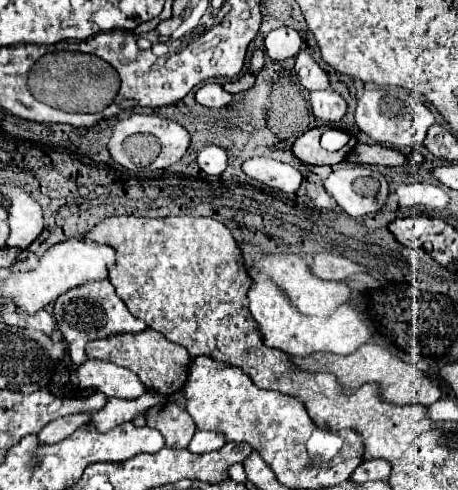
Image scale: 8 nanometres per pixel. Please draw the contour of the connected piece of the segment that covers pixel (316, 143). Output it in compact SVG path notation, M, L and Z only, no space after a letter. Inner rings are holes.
M316 127L316 129L308 129L304 135L300 135L294 145L292 145L292 153L296 159L300 159L306 165L336 165L340 163L348 151L354 149L356 139L352 137L348 141L348 145L344 145L340 151L326 151L320 147L320 135L324 133L324 127Z

